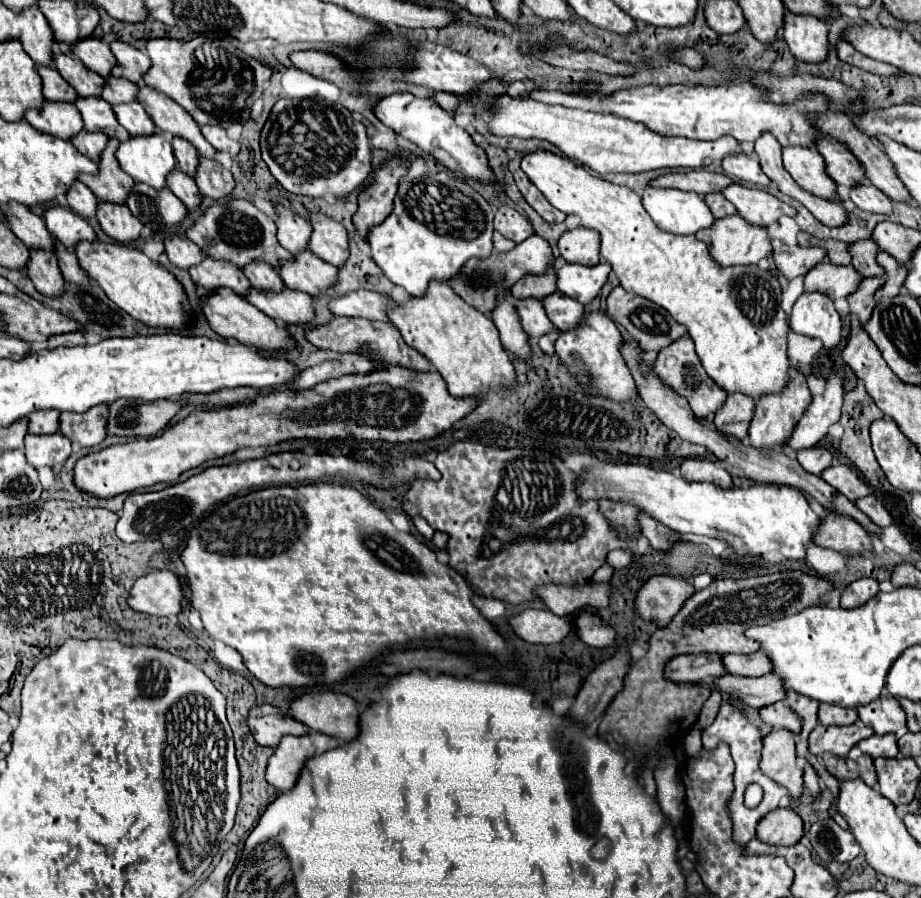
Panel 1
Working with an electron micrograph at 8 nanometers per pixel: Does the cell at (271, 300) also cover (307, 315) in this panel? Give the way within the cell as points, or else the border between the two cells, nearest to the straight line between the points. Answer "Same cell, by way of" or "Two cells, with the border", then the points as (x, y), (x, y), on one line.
Same cell, by way of (289, 309)

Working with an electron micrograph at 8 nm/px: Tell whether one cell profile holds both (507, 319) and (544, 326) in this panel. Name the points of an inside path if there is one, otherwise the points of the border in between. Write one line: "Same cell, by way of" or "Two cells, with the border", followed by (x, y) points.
Two cells, with the border (513, 300), (515, 312), (518, 314), (520, 323), (522, 324), (522, 329), (524, 329), (525, 334), (530, 338), (530, 340)

